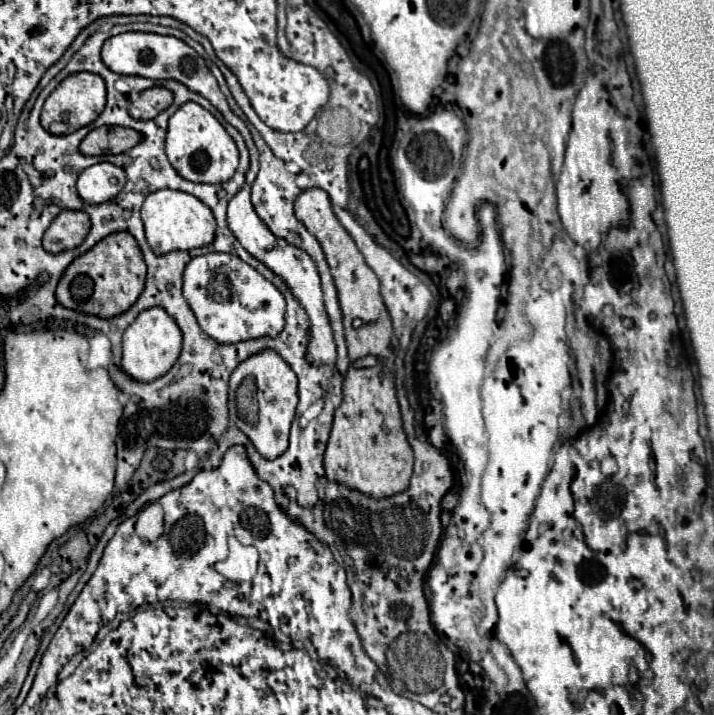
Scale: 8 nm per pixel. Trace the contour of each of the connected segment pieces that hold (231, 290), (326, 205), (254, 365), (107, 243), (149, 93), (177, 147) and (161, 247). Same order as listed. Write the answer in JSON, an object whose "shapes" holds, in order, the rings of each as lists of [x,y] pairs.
{"shapes":[[[[206,253],[194,257],[184,271],[184,297],[204,333],[218,343],[278,335],[284,329],[284,295],[234,253]]],[[[308,189],[302,191],[294,203],[294,211],[296,217],[306,225],[306,229],[320,241],[326,261],[330,265],[336,289],[338,289],[338,299],[340,299],[340,309],[344,313],[344,317],[354,319],[360,317],[366,323],[376,323],[380,313],[384,313],[382,309],[386,309],[382,295],[380,295],[380,281],[376,277],[376,273],[366,265],[362,253],[358,251],[354,239],[350,237],[350,233],[342,227],[342,223],[338,221],[330,197],[324,189]]],[[[262,349],[244,359],[230,375],[230,421],[242,429],[266,459],[282,455],[288,447],[290,425],[298,405],[298,377],[274,349]]],[[[118,231],[98,241],[90,251],[68,265],[56,287],[56,299],[68,309],[110,319],[128,311],[136,303],[144,283],[146,263],[142,251],[128,231]]],[[[150,87],[130,103],[130,115],[134,119],[154,119],[160,111],[172,105],[172,91],[166,87]]],[[[184,103],[168,121],[166,153],[172,167],[194,183],[224,183],[238,167],[238,147],[220,121],[198,103]]],[[[158,189],[150,193],[142,205],[142,221],[146,229],[146,239],[158,255],[164,255],[174,249],[194,249],[208,245],[214,239],[216,221],[208,205],[196,199],[190,193],[176,189]]]]}

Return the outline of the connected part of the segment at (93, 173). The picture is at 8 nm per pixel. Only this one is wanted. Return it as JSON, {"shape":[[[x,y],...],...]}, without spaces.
{"shape":[[[102,161],[84,169],[78,177],[78,195],[82,201],[98,205],[108,199],[114,199],[126,183],[126,173],[114,163]]]}

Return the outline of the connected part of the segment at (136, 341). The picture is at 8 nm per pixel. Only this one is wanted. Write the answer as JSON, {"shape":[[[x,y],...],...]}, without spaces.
{"shape":[[[158,305],[144,309],[136,317],[136,321],[124,331],[122,369],[136,381],[158,379],[160,375],[164,375],[164,371],[168,371],[168,367],[176,363],[180,347],[182,347],[182,331],[178,323],[172,319],[172,315],[168,315],[168,311]]]}

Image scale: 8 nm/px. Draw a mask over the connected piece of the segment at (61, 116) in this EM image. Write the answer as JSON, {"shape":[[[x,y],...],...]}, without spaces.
{"shape":[[[86,71],[84,73],[72,73],[46,99],[42,115],[40,115],[40,123],[44,129],[48,129],[52,121],[62,121],[70,127],[70,131],[78,131],[80,127],[92,123],[104,111],[104,105],[106,105],[106,83],[104,83],[104,79],[100,75],[86,73]]]}

